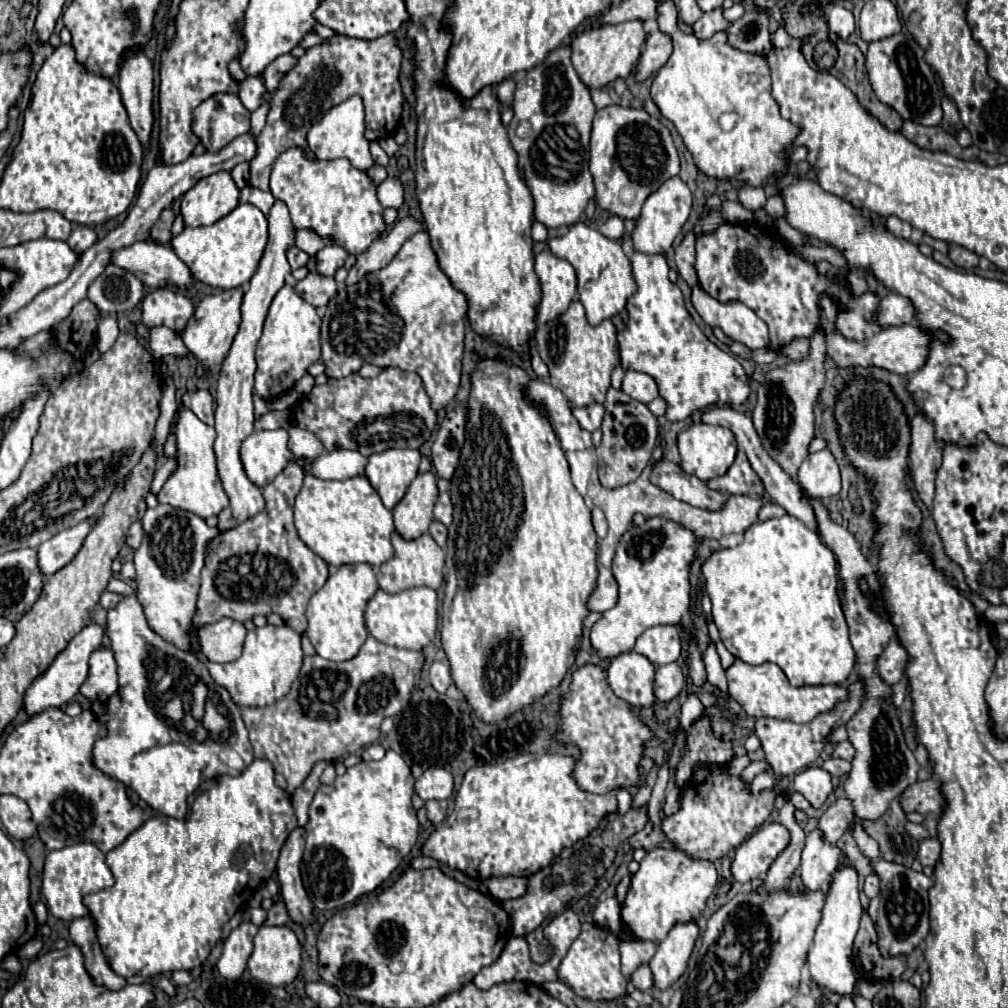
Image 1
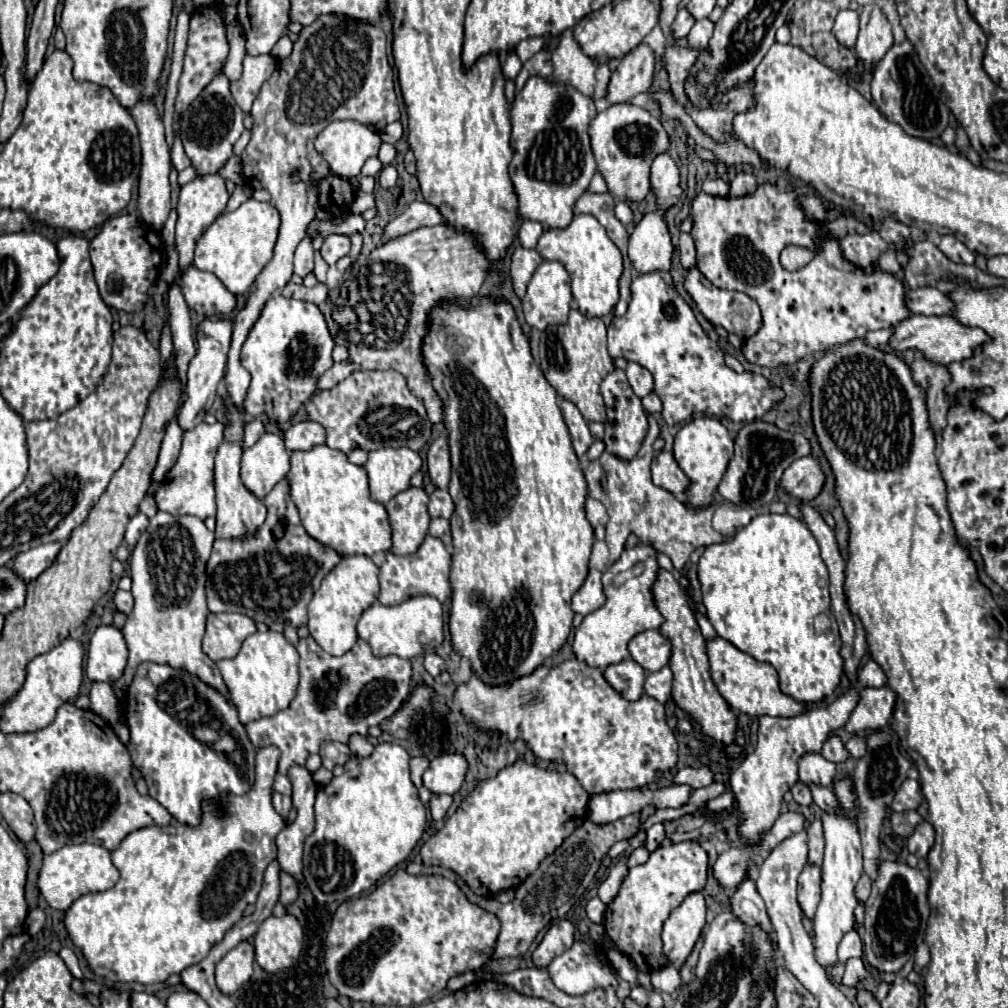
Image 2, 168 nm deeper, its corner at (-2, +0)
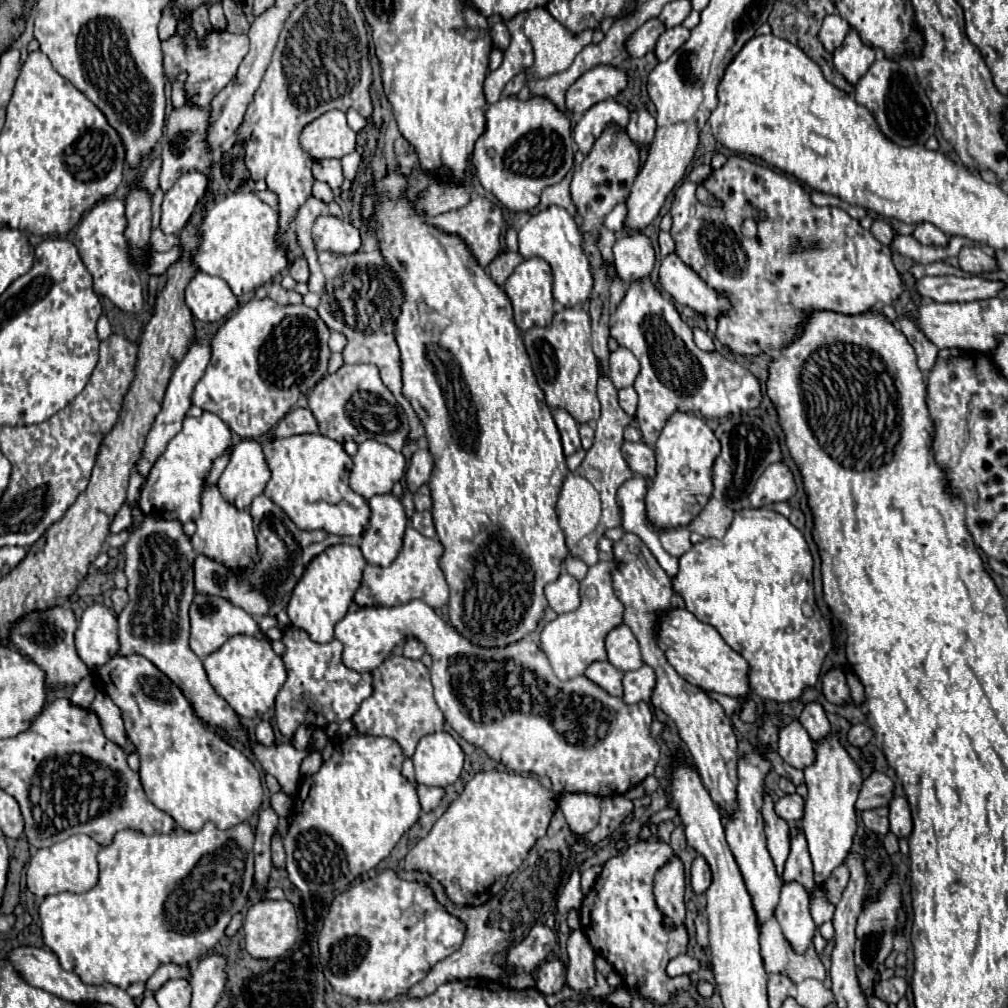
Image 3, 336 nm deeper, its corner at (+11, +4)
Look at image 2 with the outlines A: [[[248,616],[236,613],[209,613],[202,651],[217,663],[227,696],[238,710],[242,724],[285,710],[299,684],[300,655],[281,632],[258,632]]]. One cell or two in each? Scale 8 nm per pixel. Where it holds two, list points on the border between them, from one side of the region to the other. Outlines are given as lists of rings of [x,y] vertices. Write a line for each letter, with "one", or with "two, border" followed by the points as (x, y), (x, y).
A: two, border (256, 631), (241, 644), (236, 655), (228, 659), (219, 659), (216, 662)

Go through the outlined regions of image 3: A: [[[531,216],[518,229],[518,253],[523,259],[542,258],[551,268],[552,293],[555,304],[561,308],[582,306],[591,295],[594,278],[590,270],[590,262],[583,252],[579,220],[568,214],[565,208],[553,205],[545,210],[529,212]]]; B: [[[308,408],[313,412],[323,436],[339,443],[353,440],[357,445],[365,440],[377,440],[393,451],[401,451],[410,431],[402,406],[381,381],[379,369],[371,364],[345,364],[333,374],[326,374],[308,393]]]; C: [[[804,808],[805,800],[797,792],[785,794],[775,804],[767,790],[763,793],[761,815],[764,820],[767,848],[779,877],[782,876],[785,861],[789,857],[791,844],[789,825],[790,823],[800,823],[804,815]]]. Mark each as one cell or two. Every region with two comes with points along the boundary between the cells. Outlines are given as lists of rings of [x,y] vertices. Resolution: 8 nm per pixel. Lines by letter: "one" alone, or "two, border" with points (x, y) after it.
A: one
B: one
C: two, border (774, 804), (774, 811), (789, 823)

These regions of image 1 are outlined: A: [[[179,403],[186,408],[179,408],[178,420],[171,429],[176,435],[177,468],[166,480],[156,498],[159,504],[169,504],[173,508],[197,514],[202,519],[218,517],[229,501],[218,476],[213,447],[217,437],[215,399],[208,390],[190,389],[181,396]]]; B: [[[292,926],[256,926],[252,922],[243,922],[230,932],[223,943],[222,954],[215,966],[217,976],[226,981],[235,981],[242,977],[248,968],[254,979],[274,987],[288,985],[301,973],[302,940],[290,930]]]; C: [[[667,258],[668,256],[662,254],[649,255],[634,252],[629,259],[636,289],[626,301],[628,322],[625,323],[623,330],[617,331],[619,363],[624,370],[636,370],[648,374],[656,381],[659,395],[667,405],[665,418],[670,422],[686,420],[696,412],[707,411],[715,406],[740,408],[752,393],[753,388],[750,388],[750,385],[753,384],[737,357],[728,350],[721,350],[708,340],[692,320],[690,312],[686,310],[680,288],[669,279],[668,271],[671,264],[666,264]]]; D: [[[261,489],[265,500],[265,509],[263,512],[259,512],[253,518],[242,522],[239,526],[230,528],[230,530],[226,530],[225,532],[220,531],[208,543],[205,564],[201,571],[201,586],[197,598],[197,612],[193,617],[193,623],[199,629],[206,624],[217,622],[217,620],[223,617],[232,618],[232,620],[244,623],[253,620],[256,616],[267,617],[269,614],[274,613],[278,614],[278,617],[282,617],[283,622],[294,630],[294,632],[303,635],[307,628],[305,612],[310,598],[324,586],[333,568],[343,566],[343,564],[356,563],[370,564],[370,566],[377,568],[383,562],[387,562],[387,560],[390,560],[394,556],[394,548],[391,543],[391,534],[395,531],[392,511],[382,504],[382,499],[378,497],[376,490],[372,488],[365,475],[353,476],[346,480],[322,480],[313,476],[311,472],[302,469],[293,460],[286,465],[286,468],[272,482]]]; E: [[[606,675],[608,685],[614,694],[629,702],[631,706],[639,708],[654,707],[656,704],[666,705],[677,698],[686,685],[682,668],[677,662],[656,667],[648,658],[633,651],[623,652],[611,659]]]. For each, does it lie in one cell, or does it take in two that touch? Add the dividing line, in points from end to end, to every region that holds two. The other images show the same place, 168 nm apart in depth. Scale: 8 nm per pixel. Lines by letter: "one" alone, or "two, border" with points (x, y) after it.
A: two, border (186, 408), (189, 408), (200, 419), (214, 427)
B: two, border (259, 927), (252, 939), (252, 950), (246, 962), (247, 967)
C: one
D: two, border (305, 471), (301, 488), (294, 498), (292, 509), (293, 522), (297, 535), (332, 568)
E: two, border (656, 667), (653, 676), (653, 696), (656, 703)

